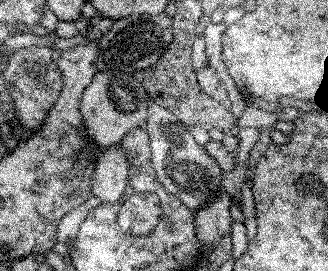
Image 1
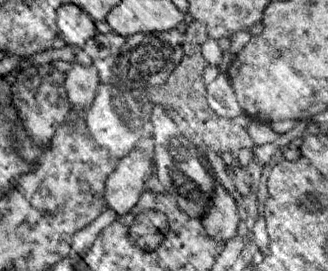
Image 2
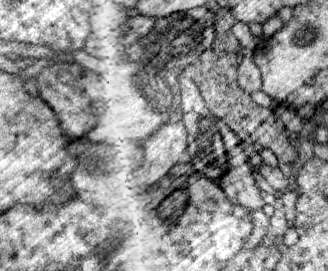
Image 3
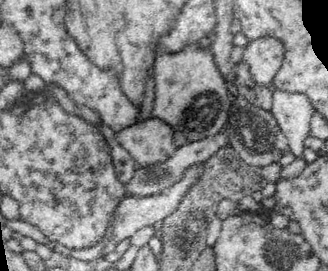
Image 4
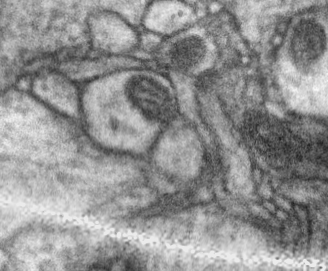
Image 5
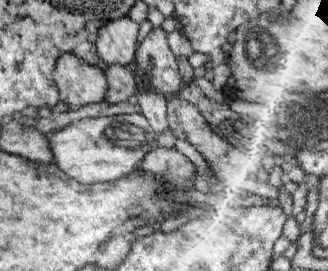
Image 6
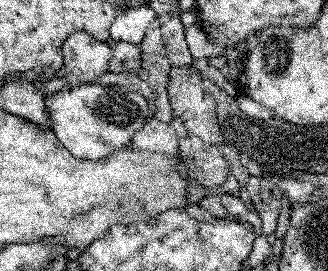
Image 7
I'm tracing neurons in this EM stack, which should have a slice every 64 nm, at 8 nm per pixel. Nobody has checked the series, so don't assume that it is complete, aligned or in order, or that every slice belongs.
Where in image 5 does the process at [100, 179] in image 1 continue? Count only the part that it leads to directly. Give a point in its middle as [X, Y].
[181, 154]

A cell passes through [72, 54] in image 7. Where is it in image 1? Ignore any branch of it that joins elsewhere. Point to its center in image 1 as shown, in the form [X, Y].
[66, 1]

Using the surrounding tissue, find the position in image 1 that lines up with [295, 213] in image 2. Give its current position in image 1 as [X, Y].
[286, 196]

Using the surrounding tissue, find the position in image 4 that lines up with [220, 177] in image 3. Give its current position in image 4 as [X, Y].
[122, 203]

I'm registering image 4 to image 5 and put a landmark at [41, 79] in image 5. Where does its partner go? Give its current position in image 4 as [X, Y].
[208, 0]

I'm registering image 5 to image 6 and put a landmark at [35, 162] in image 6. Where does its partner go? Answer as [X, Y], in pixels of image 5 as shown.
[62, 114]

